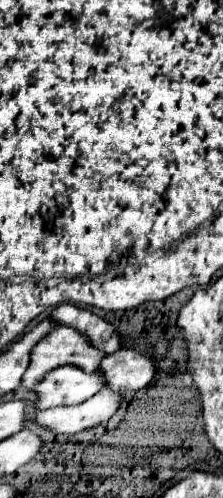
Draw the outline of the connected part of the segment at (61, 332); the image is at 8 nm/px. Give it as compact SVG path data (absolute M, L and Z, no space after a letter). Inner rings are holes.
M54 328L30 352L30 366L22 376L26 390L34 388L46 372L62 364L74 364L84 372L94 372L102 360L102 352L88 344L88 340L72 328Z

